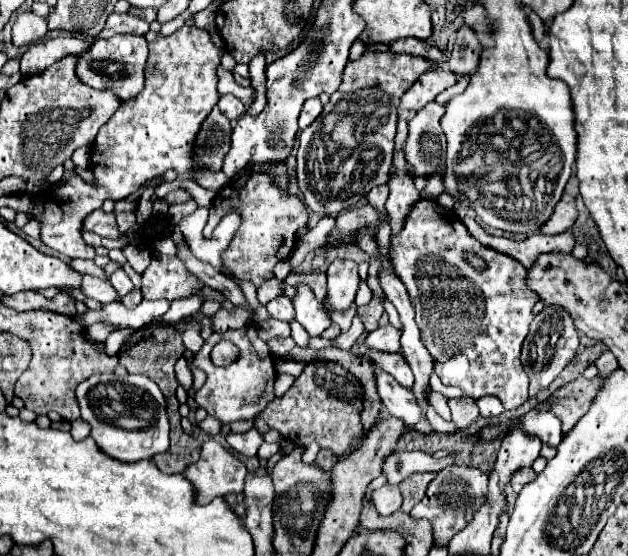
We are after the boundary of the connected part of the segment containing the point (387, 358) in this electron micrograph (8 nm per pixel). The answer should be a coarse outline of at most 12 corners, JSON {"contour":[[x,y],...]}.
{"contour":[[360,344],[370,356],[398,384],[412,390],[414,376],[402,354],[372,352]]}

